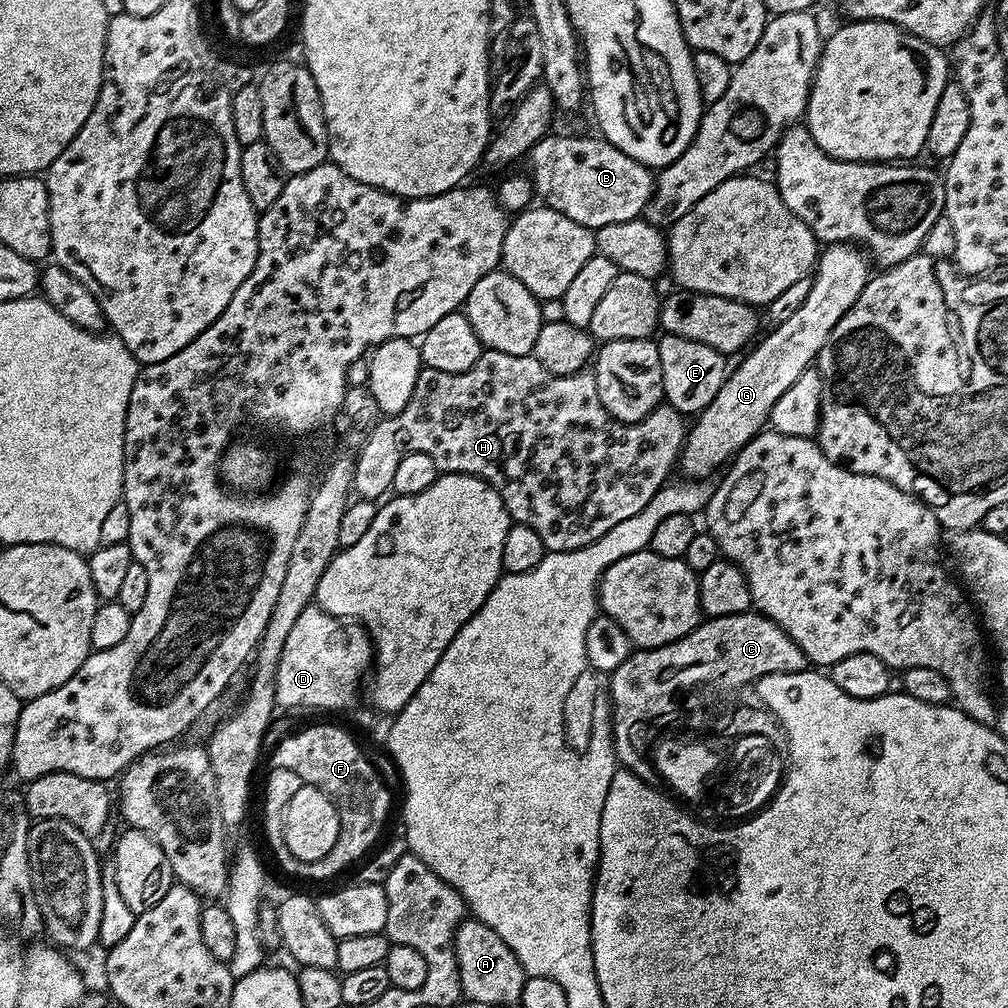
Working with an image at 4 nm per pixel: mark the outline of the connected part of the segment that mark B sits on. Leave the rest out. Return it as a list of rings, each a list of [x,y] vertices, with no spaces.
[[[599,134],[543,136],[528,153],[527,164],[536,196],[558,214],[566,214],[566,218],[593,230],[610,226],[610,222],[637,219],[652,197],[653,169],[630,158],[630,154],[622,154],[618,146]]]

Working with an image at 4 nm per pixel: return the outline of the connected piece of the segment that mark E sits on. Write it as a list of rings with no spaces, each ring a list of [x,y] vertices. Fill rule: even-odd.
[[[661,335],[658,340],[658,358],[662,358],[662,386],[664,387],[665,401],[674,410],[682,414],[699,414],[704,411],[710,402],[714,402],[714,394],[722,390],[722,382],[727,378],[730,364],[727,364],[725,353],[714,350],[702,342],[694,342],[690,338],[681,336]]]

